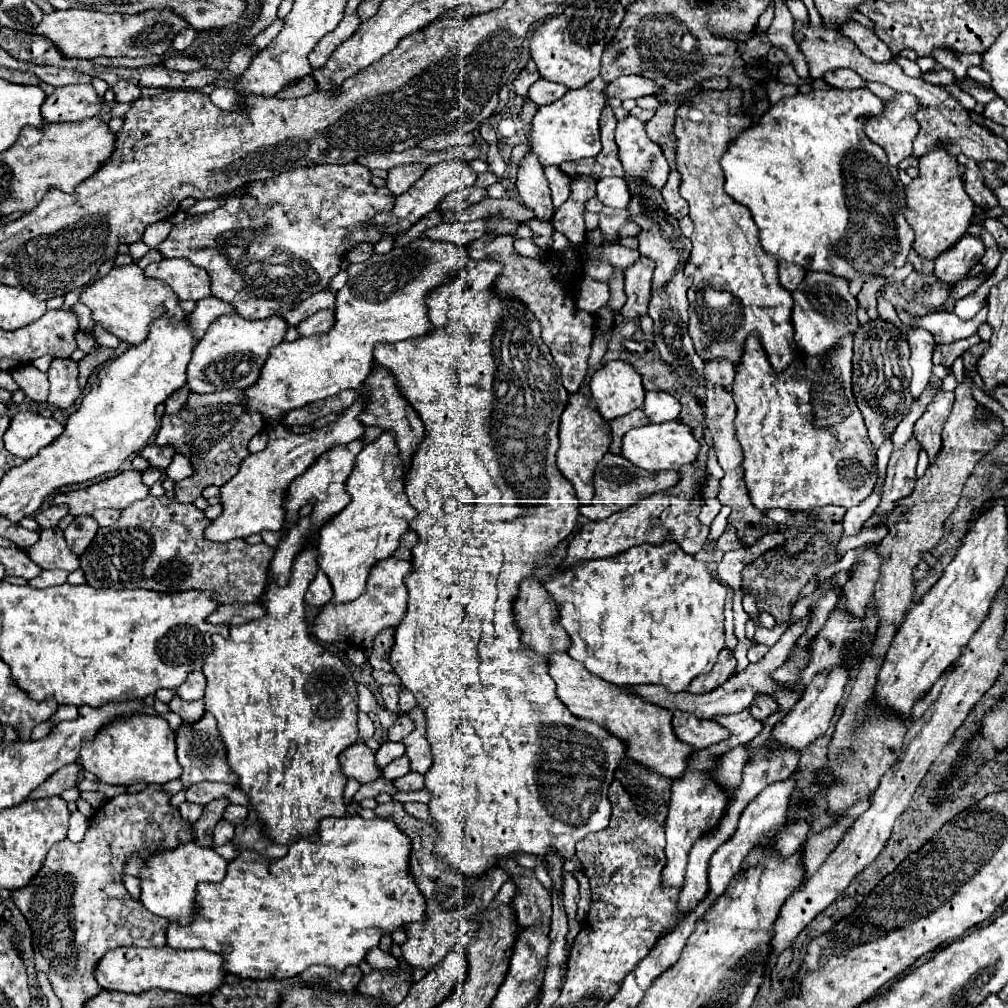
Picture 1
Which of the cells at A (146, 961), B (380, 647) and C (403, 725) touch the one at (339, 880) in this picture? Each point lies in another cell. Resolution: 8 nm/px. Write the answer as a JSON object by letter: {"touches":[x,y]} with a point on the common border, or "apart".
{"A":{"touches":[203,949]},"B":"apart","C":"apart"}

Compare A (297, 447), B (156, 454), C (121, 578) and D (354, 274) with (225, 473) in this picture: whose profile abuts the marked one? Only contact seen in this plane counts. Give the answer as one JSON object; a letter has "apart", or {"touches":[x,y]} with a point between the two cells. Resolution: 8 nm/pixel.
{"A":{"touches":[237,472]},"B":{"touches":[165,444]},"C":{"touches":[182,502]},"D":{"touches":[256,412]}}

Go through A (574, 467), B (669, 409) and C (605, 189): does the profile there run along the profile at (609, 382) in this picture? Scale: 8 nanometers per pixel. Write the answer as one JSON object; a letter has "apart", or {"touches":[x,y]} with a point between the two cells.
{"A":{"touches":[598,411]},"B":{"touches":[644,399]},"C":"apart"}

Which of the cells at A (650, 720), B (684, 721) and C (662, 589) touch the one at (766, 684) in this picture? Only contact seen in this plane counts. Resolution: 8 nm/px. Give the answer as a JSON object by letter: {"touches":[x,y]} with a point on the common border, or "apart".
{"A":{"touches":[648,701]},"B":{"touches":[694,715]},"C":{"touches":[659,685]}}

